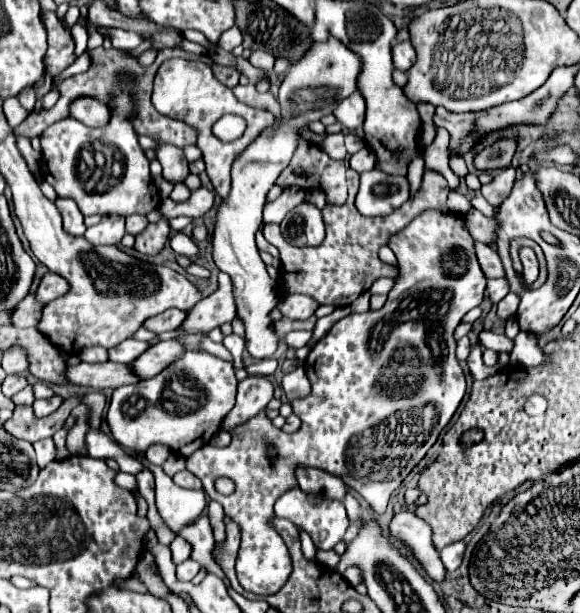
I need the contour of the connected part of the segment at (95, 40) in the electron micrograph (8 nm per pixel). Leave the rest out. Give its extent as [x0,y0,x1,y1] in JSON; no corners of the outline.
[87,19,103,50]

